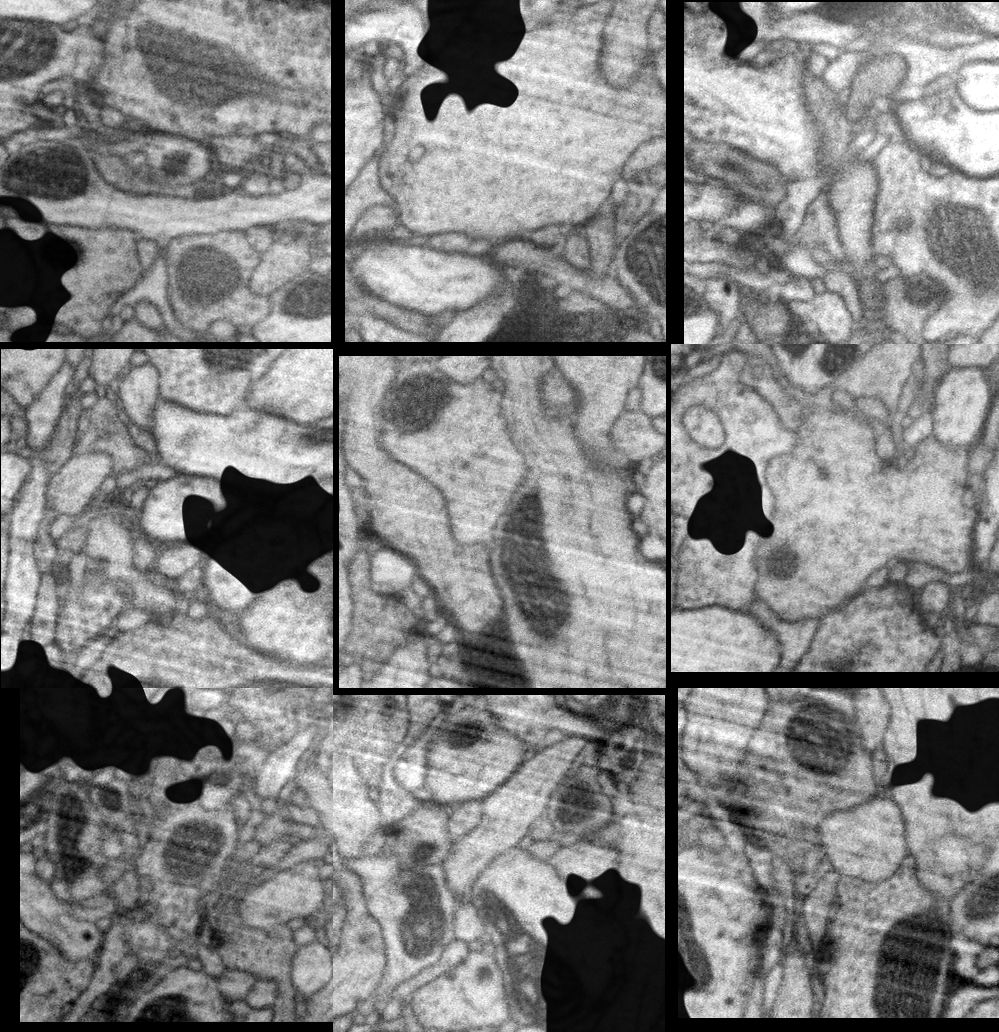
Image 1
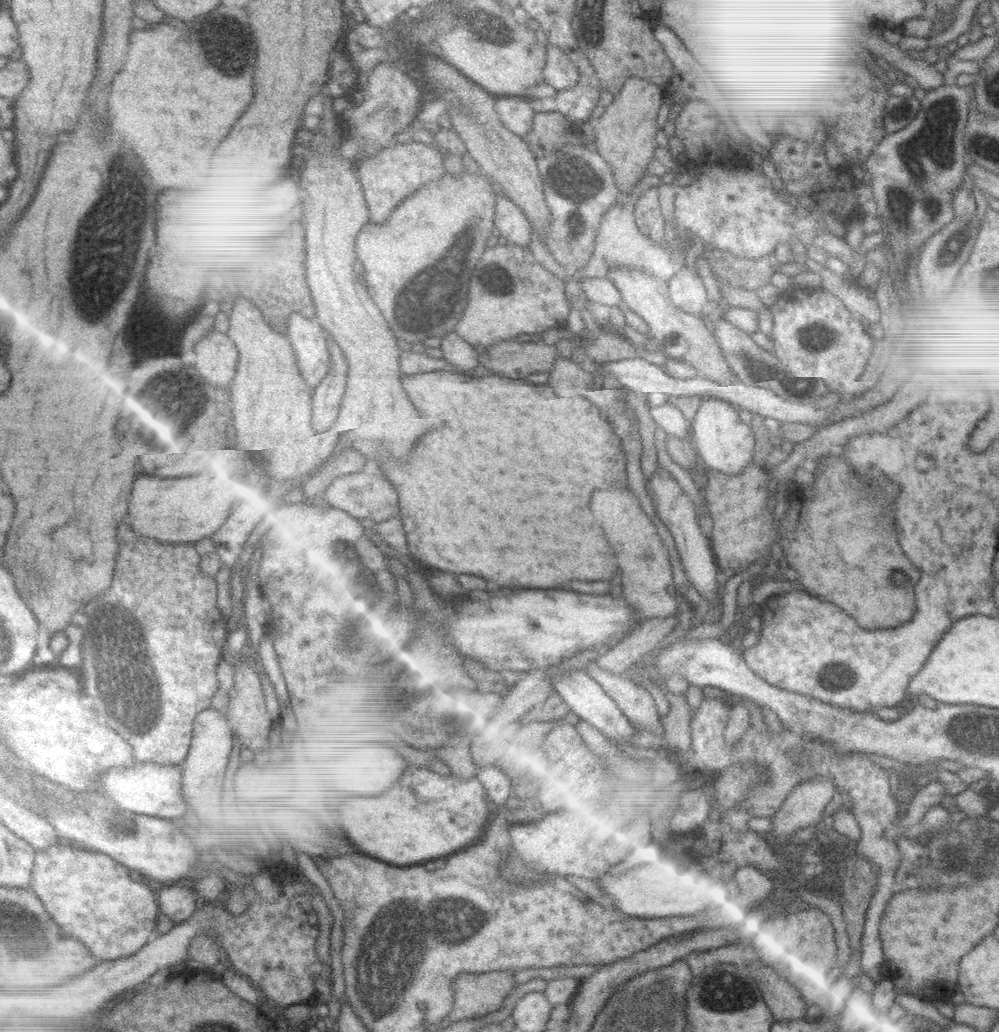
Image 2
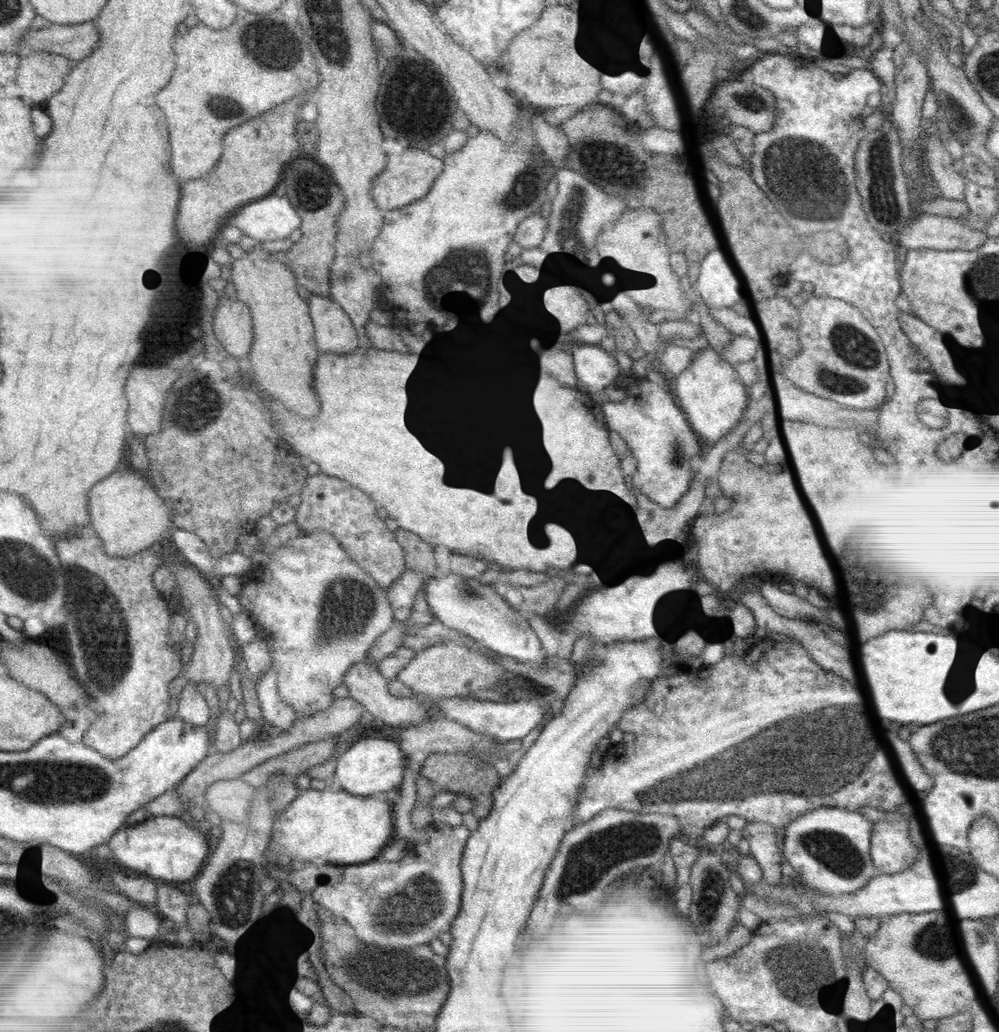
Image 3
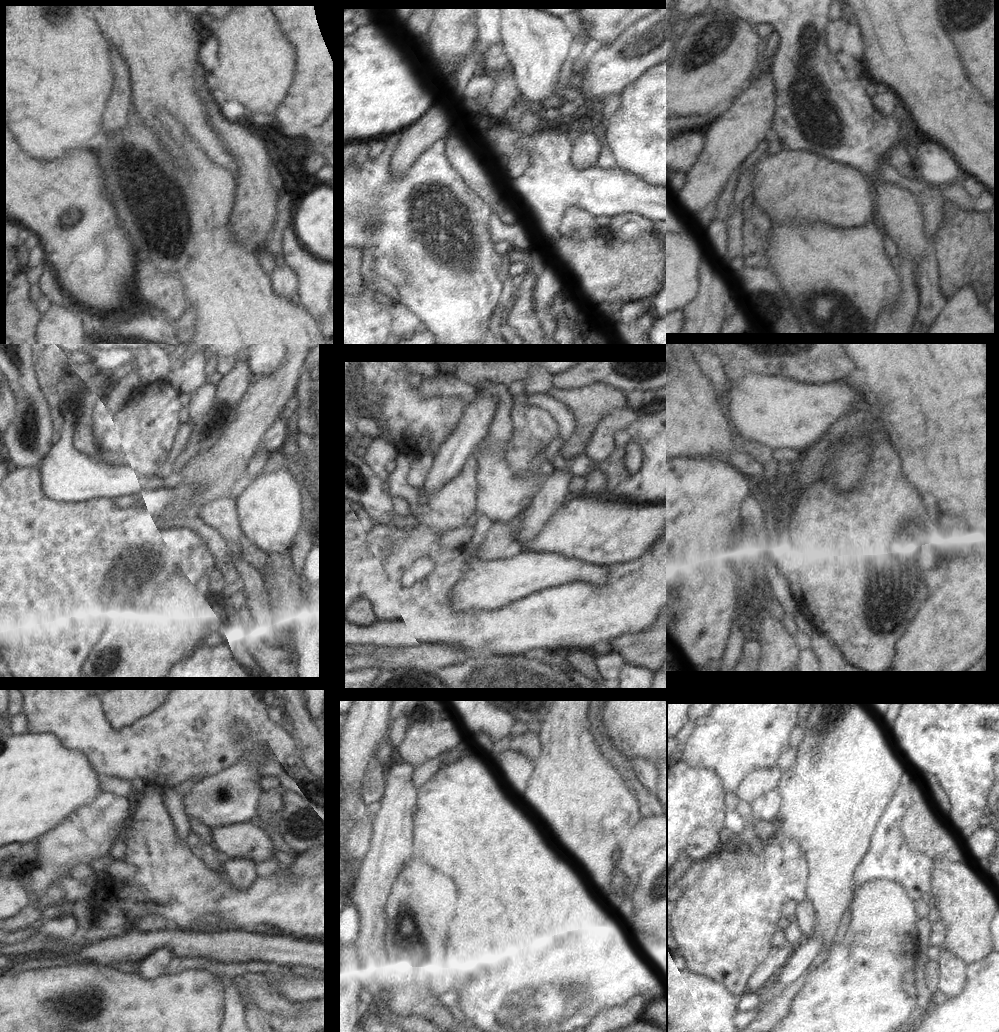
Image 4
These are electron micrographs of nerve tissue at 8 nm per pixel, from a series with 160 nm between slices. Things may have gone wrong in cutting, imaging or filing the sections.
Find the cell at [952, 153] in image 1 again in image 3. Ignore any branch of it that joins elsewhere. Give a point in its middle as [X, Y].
[344, 830]

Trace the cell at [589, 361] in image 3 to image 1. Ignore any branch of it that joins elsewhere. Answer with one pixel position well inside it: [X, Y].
[406, 25]

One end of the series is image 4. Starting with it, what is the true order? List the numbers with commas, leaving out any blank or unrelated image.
4, 2, 1, 3

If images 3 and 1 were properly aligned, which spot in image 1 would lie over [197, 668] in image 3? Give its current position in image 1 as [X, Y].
[815, 998]

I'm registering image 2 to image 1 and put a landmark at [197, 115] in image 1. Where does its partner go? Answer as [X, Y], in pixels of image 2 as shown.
[805, 800]

